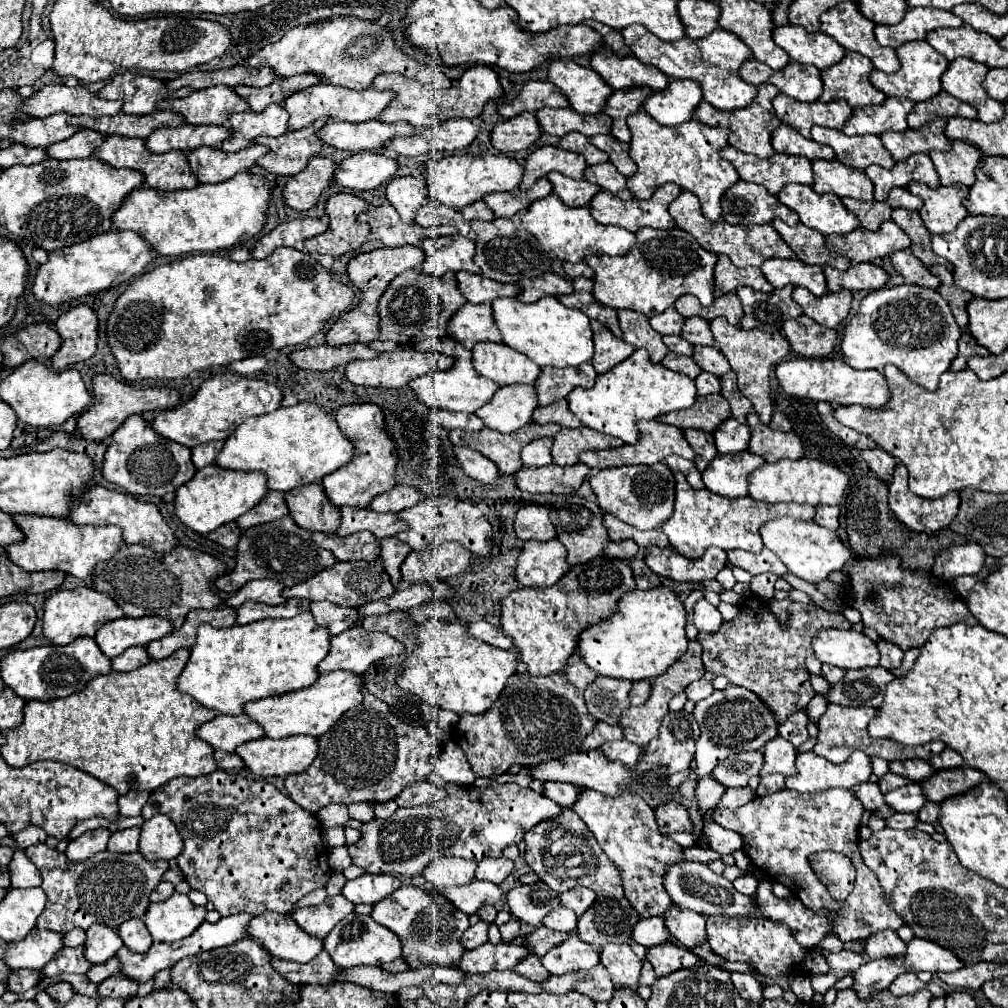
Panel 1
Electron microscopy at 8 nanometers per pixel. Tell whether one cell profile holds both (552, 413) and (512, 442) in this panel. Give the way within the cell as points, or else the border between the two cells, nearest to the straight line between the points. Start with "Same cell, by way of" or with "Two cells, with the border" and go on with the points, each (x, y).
Two cells, with the border (532, 422), (542, 425), (557, 423), (559, 426), (561, 426), (561, 428)

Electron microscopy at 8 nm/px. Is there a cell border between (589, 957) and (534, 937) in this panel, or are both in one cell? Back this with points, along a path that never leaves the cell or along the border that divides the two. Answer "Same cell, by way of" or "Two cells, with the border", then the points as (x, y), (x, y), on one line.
Two cells, with the border (541, 958), (547, 955), (550, 949), (557, 947), (571, 936)

